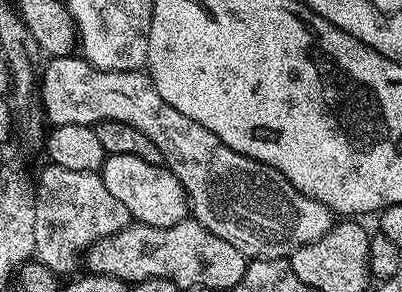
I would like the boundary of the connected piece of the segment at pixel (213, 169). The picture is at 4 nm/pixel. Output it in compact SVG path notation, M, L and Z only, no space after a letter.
M78 55L68 57L51 57L47 65L40 69L40 84L36 93L42 96L42 105L46 108L46 117L51 126L56 125L88 125L96 126L101 121L128 123L136 127L136 131L144 131L156 147L160 147L160 155L167 169L171 169L180 179L190 203L193 220L199 221L204 228L212 231L212 235L220 235L224 243L232 243L236 251L240 251L247 259L288 259L304 243L316 243L335 225L335 214L331 213L324 203L296 191L280 171L252 159L248 155L240 155L240 151L232 151L212 131L200 127L188 115L180 115L176 107L164 103L150 82L145 72L108 73L94 69Z

